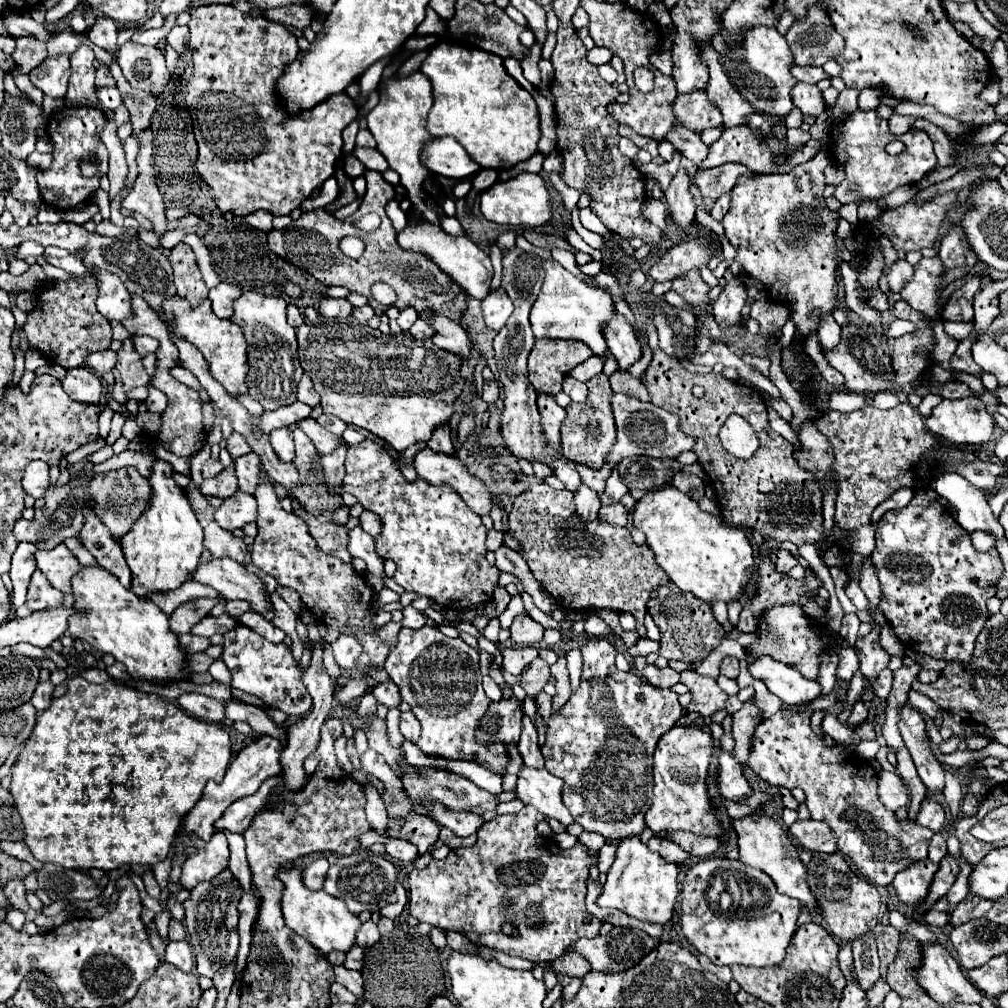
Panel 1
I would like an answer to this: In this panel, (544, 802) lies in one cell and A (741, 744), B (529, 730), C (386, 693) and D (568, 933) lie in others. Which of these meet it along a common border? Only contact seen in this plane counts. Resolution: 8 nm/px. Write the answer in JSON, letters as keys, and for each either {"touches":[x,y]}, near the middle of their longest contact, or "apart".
{"A":"apart","B":{"touches":[533,766]},"C":"apart","D":{"touches":[537,809]}}

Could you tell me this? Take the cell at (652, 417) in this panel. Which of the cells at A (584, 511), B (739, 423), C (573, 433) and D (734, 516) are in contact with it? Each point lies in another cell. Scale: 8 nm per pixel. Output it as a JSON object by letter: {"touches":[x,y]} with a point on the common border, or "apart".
{"A":{"touches":[592,488]},"B":"apart","C":{"touches":[612,445]},"D":{"touches":[678,422]}}

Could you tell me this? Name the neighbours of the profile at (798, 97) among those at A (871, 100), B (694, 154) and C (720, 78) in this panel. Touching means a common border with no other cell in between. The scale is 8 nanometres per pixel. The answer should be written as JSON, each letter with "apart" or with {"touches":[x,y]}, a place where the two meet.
{"A":"apart","B":"apart","C":"apart"}

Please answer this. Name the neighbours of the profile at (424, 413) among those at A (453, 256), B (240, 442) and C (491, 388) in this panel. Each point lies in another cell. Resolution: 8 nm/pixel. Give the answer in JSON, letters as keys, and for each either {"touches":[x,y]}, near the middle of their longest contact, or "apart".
{"A":"apart","B":"apart","C":"apart"}

